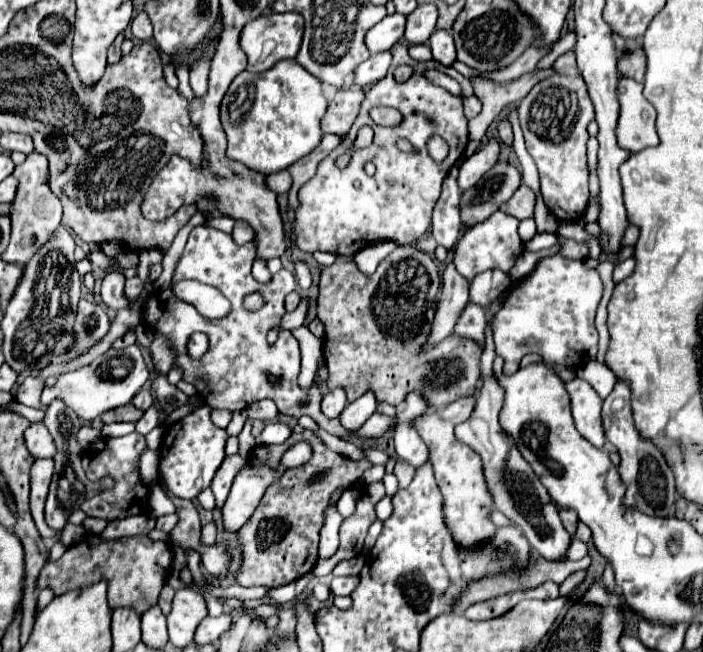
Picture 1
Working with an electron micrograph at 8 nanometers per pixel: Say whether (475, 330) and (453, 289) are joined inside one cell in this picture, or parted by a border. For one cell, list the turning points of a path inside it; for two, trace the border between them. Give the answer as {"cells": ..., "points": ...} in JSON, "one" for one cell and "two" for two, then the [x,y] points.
{"cells":"two","points":[[454,333],[454,327],[458,315],[461,314],[461,312],[464,310],[464,307],[467,306],[467,304],[470,301]]}

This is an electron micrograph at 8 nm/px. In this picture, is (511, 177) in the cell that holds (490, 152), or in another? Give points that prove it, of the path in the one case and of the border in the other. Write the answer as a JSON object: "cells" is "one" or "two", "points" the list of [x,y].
{"cells":"two","points":[[462,193],[465,193],[467,190],[473,189],[484,178],[484,175],[498,162],[498,159],[502,157]]}

